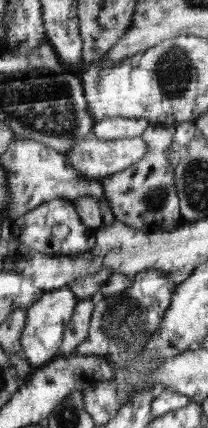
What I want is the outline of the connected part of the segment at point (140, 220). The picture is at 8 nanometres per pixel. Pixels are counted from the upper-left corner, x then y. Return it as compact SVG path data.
M162 145L148 147L147 155L131 165L128 173L119 172L103 179L104 196L113 209L116 221L144 233L176 231L186 220L180 209L179 193L176 191L175 166L169 164Z

